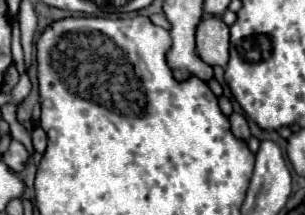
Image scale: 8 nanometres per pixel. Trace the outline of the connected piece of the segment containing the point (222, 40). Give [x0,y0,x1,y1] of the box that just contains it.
[197,18,229,66]

